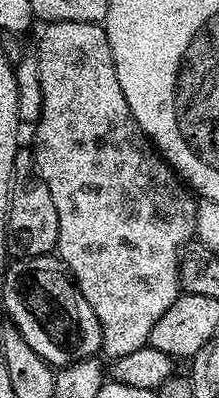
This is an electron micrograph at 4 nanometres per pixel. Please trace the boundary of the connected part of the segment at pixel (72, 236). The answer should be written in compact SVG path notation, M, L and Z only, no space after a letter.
M48 22L42 27L43 35L39 38L37 57L41 68L41 96L43 107L39 121L34 123L35 146L33 157L39 178L53 192L53 205L57 208L57 224L59 225L58 257L67 268L68 274L75 279L81 296L89 300L89 308L93 308L93 316L101 324L104 355L114 360L121 356L129 356L129 352L137 352L137 348L148 345L151 341L153 324L161 320L165 308L173 304L180 296L179 266L181 251L196 237L195 233L195 208L197 198L189 189L186 182L172 170L163 155L151 144L147 133L139 127L133 112L129 112L129 104L125 100L125 92L121 92L121 80L117 80L113 52L109 48L106 29L98 22Z

